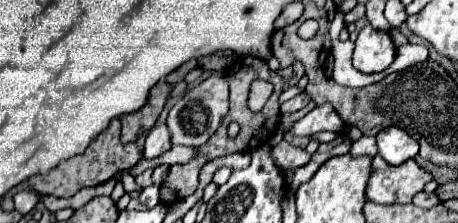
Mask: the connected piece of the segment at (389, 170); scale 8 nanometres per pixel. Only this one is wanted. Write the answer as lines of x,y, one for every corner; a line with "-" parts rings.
379,154
373,158
373,174
367,184
367,198
375,204
409,204
433,176
407,160
401,166
389,166

